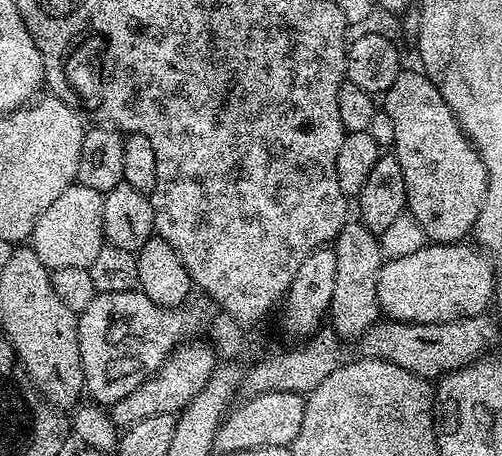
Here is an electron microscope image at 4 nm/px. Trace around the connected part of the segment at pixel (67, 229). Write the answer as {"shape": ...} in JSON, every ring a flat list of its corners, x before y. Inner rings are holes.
{"shape":[[74,184,68,186,43,216,39,216,31,235,31,248,49,271,89,267,91,260,99,256,99,248,107,245,103,228,104,203,104,197,95,192,95,188]]}

